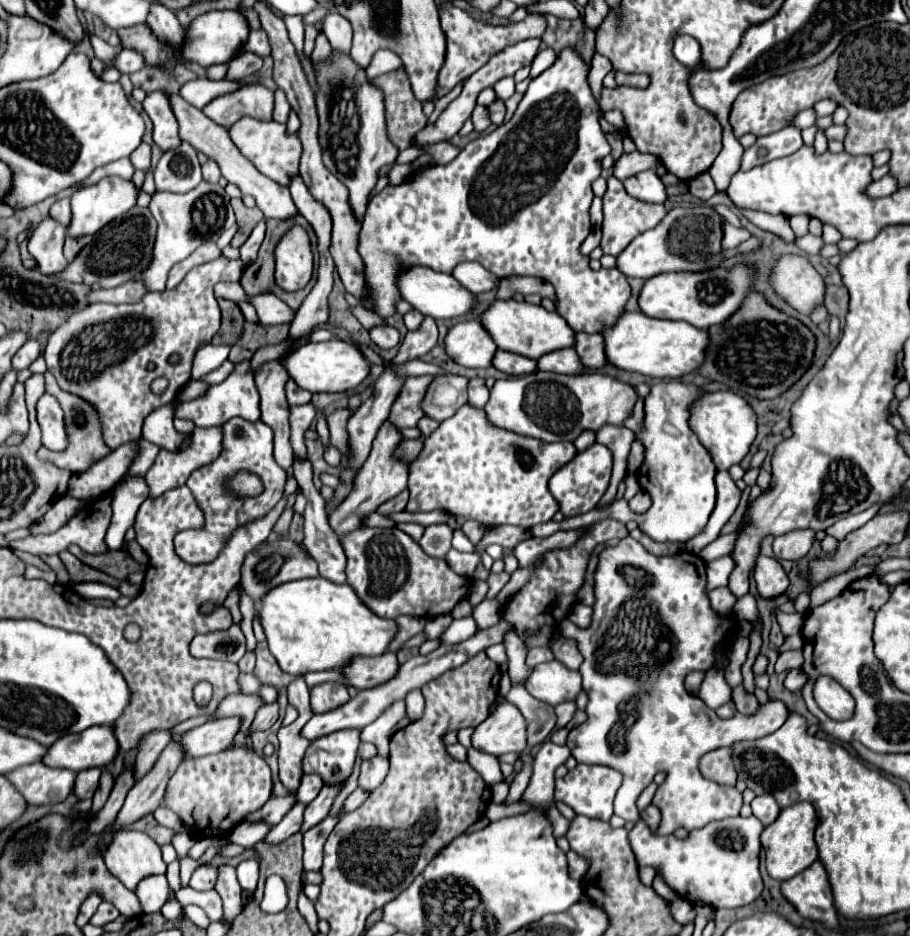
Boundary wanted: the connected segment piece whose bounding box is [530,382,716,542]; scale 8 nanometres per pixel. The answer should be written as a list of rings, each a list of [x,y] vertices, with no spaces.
[[[660,382],[654,384],[650,394],[646,396],[646,418],[644,430],[636,434],[636,440],[642,440],[646,446],[646,460],[638,470],[638,484],[652,496],[652,506],[644,514],[631,512],[628,502],[624,499],[614,501],[605,509],[593,509],[587,513],[561,522],[550,520],[534,526],[532,536],[545,538],[559,530],[573,530],[585,527],[594,522],[613,518],[623,523],[636,520],[638,528],[644,530],[656,542],[686,542],[696,536],[708,522],[710,512],[716,502],[716,486],[714,474],[716,466],[708,454],[708,450],[698,442],[696,434],[688,428],[688,406],[698,398],[700,388],[694,384],[680,382]]]

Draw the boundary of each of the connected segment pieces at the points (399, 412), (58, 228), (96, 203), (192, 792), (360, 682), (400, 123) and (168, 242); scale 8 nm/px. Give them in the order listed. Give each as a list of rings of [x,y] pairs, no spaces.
[[[418,376],[418,378],[406,378],[406,384],[402,386],[402,392],[398,394],[398,400],[394,400],[388,420],[398,428],[414,428],[418,420],[424,416],[420,410],[420,400],[426,394],[426,386],[430,384],[430,376]]]
[[[50,216],[42,218],[38,226],[30,232],[28,252],[38,262],[38,270],[42,274],[60,272],[68,264],[62,254],[64,236],[66,236],[66,226],[58,224],[58,220],[50,220]]]
[[[120,176],[102,178],[96,184],[82,186],[78,192],[72,194],[72,202],[70,202],[72,204],[72,222],[68,226],[68,234],[70,236],[84,236],[84,234],[92,236],[110,220],[132,210],[136,206],[138,194],[140,194],[140,188],[132,180],[122,180]]]
[[[230,748],[220,754],[198,760],[184,760],[170,778],[166,790],[166,808],[174,810],[196,838],[226,836],[252,810],[266,804],[272,790],[270,768],[264,756],[242,748]]]
[[[386,652],[382,656],[374,656],[374,658],[364,658],[358,656],[356,660],[350,662],[350,666],[342,668],[346,680],[354,686],[354,688],[374,688],[380,686],[388,680],[392,680],[398,672],[400,664],[396,660],[394,652]]]
[[[404,66],[370,82],[384,94],[388,138],[396,148],[406,150],[410,140],[414,140],[414,132],[420,132],[428,124],[428,118],[422,112],[422,102],[414,98]]]
[[[200,182],[198,188],[186,192],[186,194],[172,194],[172,192],[156,192],[150,202],[150,212],[158,222],[158,234],[154,244],[154,258],[146,272],[142,272],[140,280],[144,280],[148,292],[164,290],[168,270],[188,258],[202,242],[210,238],[218,238],[224,230],[236,224],[234,210],[230,206],[230,198],[224,196],[224,186],[220,184],[206,184]]]

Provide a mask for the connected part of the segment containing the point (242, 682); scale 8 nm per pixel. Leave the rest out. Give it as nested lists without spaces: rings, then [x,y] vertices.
[[[240,672],[238,686],[240,686],[242,694],[254,694],[254,692],[260,690],[262,682],[260,682],[260,678],[254,672]]]

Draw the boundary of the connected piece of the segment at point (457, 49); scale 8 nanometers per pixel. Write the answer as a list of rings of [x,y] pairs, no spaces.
[[[460,8],[440,10],[440,22],[442,22],[442,30],[446,34],[446,40],[448,40],[448,50],[446,50],[446,62],[444,62],[442,70],[438,74],[436,99],[449,93],[459,82],[467,79],[482,68],[494,54],[502,52],[502,48],[512,46],[512,44],[516,44],[520,40],[542,38],[542,34],[546,32],[546,26],[548,26],[546,16],[540,14],[540,12],[528,14],[522,22],[516,22],[516,24],[510,24],[510,26],[488,26],[488,24],[472,20]]]

